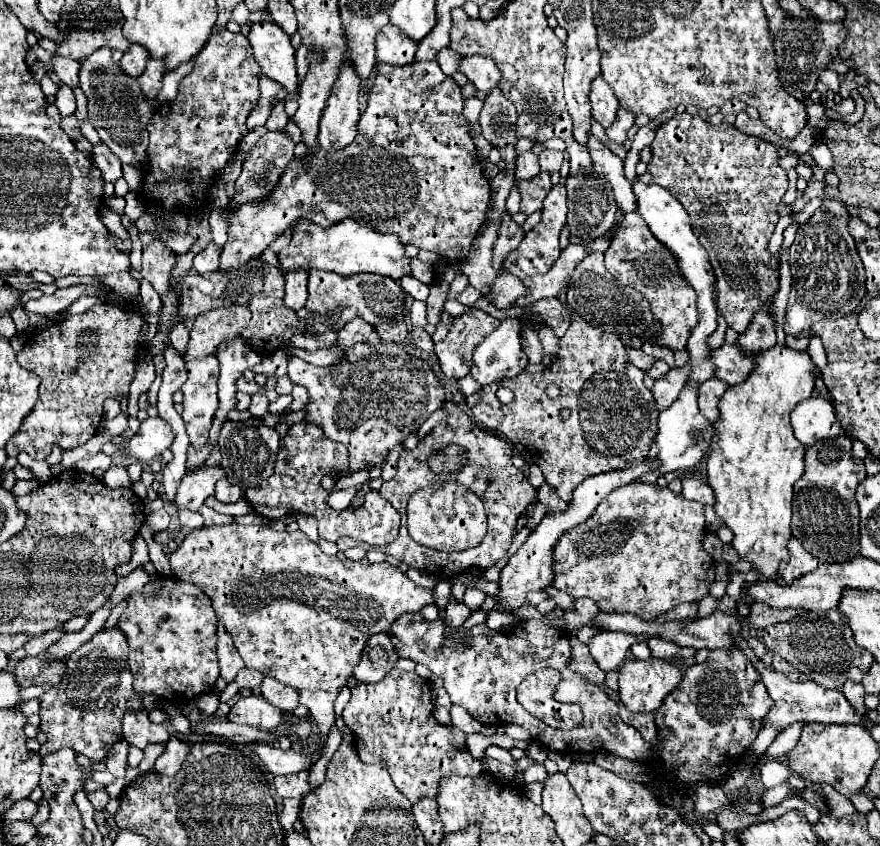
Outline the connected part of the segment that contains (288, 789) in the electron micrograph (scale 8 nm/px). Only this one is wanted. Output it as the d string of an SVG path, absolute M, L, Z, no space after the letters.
M301 771L297 774L275 777L275 787L279 797L293 797L293 799L303 799L309 791L309 773Z

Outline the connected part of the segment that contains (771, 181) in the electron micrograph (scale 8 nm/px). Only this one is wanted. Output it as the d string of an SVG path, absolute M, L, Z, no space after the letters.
M681 113L671 117L657 129L655 141L651 143L653 159L647 171L653 175L653 183L665 187L689 213L693 221L693 233L709 253L717 287L719 287L719 311L727 325L737 333L743 333L751 323L753 313L769 303L779 289L779 257L767 253L767 241L779 221L777 205L781 203L789 179L779 167L781 145L761 137L745 135L733 125L709 125L699 115Z

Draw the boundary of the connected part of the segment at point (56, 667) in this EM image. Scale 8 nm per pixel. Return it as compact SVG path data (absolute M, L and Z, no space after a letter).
M39 653L37 657L25 657L15 665L15 681L19 687L21 701L13 707L13 711L21 713L21 705L29 699L39 699L47 689L53 689L61 683L63 673L67 671L67 659L53 661L47 653Z

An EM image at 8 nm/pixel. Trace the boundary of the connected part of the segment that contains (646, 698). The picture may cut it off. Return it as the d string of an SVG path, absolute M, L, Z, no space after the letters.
M651 657L647 661L629 659L619 669L619 699L633 713L641 713L641 711L653 713L659 709L665 695L671 693L681 683L681 677L683 673L671 661L657 659L657 657Z

